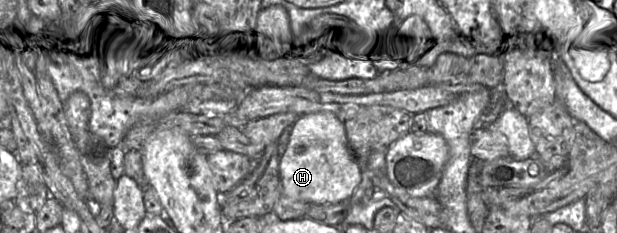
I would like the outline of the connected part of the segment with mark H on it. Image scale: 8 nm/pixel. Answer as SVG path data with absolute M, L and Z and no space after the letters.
M330 112L299 116L279 164L280 193L310 205L350 200L362 181L360 166L348 145L344 124Z

